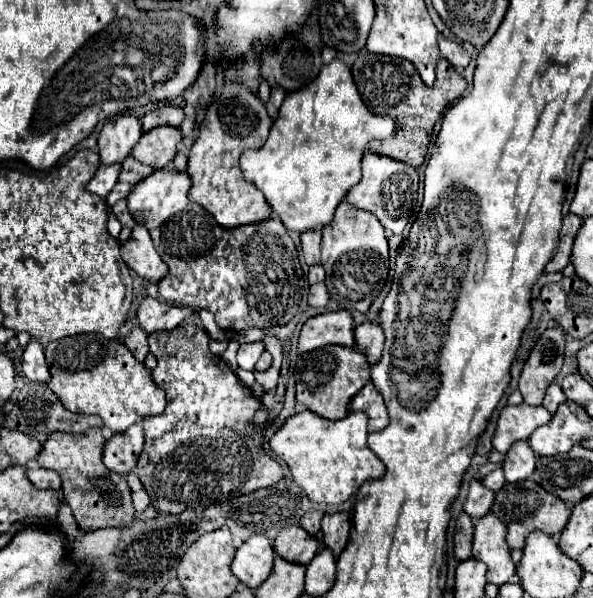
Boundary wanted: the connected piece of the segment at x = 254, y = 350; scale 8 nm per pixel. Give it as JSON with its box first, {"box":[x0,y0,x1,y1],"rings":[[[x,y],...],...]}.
{"box":[237,342,265,370],"rings":[[[263,342],[241,344],[241,348],[239,348],[239,352],[237,352],[237,364],[239,364],[239,368],[243,368],[243,370],[253,370],[263,352],[265,352]]]}

